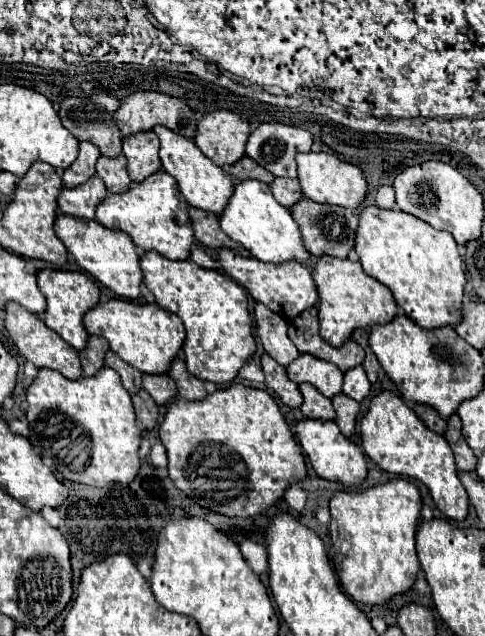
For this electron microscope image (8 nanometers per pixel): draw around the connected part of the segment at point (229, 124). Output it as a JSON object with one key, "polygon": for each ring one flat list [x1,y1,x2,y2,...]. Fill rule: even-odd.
{"polygon":[[219,109,203,115,197,123,197,137,193,137,193,141,205,157,225,167,245,155,249,131,249,123,237,113]]}

